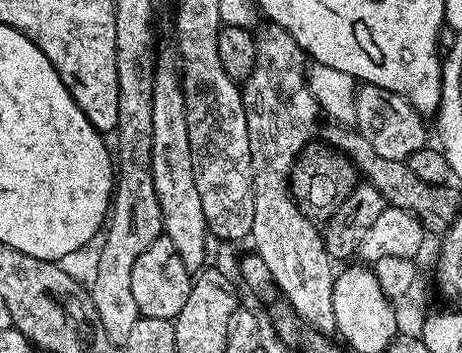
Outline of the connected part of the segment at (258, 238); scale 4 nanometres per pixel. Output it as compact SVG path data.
M266 26L266 29L261 33L257 33L257 47L258 53L256 54L255 68L244 83L241 85L241 92L244 104L244 116L247 118L248 138L251 144L251 164L254 171L254 194L255 194L255 210L253 211L252 230L249 235L253 251L257 252L260 257L264 258L265 263L271 271L271 278L274 280L274 285L277 291L282 291L283 296L286 298L285 303L289 306L290 310L295 316L301 320L307 329L313 330L315 333L321 334L334 334L337 333L338 327L336 326L336 313L332 310L332 290L334 289L334 278L336 275L336 264L331 259L328 250L325 249L325 242L323 240L323 233L320 231L319 225L315 221L309 220L304 213L298 208L298 203L294 200L294 195L290 192L290 171L296 162L298 155L306 149L307 144L311 143L313 132L316 132L316 124L306 121L304 118L296 114L295 107L292 106L292 96L300 91L298 87L298 76L294 76L294 64L290 64L290 56L286 56L286 52L298 52L302 48L291 38L287 32L282 28L273 26Z

